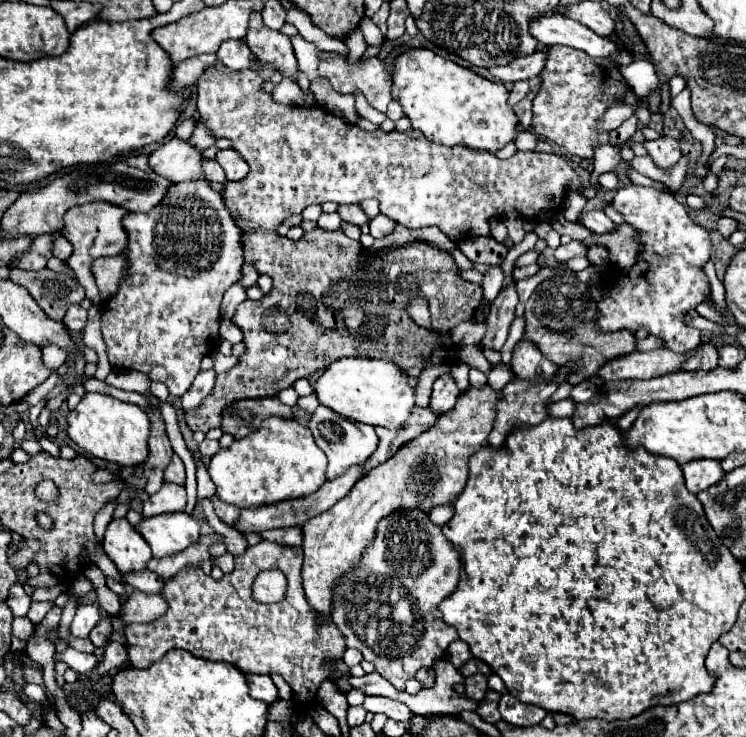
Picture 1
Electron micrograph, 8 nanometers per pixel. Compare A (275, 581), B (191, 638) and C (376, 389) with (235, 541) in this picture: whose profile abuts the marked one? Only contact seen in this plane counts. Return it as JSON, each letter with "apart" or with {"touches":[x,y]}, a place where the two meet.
{"A":"apart","B":{"touches":[244,553]},"C":"apart"}

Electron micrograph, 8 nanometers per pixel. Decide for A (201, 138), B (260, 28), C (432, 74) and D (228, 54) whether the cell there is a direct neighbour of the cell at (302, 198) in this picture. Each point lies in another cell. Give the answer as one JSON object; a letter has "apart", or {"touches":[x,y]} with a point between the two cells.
{"A":{"touches":[206,128]},"B":{"touches":[264,65]},"C":{"touches":[451,146]},"D":{"touches":[231,68]}}

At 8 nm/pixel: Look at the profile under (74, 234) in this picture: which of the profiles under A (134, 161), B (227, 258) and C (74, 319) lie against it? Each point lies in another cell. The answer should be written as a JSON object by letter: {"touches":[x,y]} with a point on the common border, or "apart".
{"A":{"touches":[89,202]},"B":{"touches":[126,231]},"C":"apart"}

